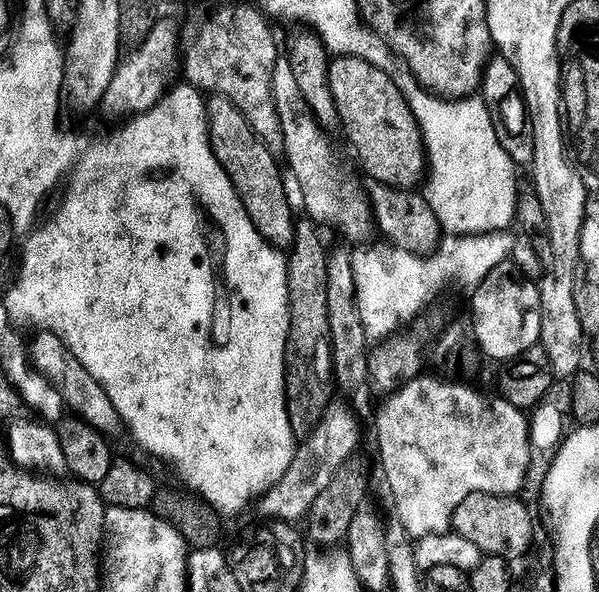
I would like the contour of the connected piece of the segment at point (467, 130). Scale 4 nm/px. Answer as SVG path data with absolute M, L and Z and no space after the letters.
M415 78L400 84L402 94L424 131L430 175L426 180L426 199L448 236L481 236L513 227L517 219L515 160L502 150L490 110L480 98L445 100L433 96Z

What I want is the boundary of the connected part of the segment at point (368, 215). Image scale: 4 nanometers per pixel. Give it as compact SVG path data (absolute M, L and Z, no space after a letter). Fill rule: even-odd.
M286 58L276 61L272 89L284 131L286 161L298 186L302 186L302 207L309 212L305 213L317 225L329 224L337 228L346 239L353 240L353 245L367 245L372 231L375 233L378 228L369 197L365 189L364 192L360 189L359 182L336 161L336 152L324 137L319 122L312 117L315 115L306 107L298 82L294 80L294 70L290 70L290 62Z

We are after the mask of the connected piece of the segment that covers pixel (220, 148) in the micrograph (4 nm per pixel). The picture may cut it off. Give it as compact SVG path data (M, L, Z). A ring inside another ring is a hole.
M212 96L207 101L208 106L208 137L212 143L212 149L216 160L226 170L230 182L246 214L250 214L250 222L254 222L254 230L262 234L262 238L271 248L277 250L291 249L296 237L297 217L292 216L293 201L288 199L288 191L284 185L285 173L280 173L277 157L254 134L250 122L230 102L230 98Z

